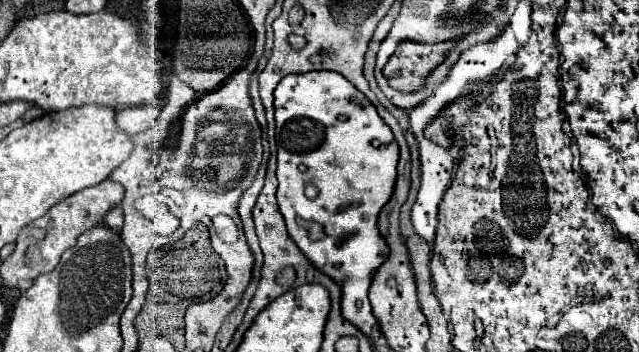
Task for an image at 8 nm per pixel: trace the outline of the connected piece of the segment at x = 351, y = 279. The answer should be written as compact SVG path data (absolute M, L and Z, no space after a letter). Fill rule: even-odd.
M313 70L313 72L305 72L305 74L291 74L291 76L285 76L277 88L275 88L275 122L277 122L277 180L279 180L279 190L277 190L277 200L279 200L279 210L285 218L285 224L287 224L287 232L291 236L291 240L299 246L299 250L305 254L305 258L321 272L329 274L339 286L341 286L341 314L345 320L353 322L353 324L361 324L361 320L375 320L373 314L371 314L371 306L369 306L369 298L367 298L367 290L369 290L369 284L371 284L371 276L373 272L385 262L387 254L389 254L389 248L385 244L385 240L381 238L379 230L377 230L377 216L379 216L379 210L385 206L385 202L391 198L393 194L393 186L395 186L395 178L397 178L397 160L399 160L399 146L393 138L393 132L391 128L379 118L375 106L365 98L365 94L361 94L345 76L337 74L337 72L329 72L329 70ZM305 186L317 186L319 188L319 196L315 200L307 200L303 190ZM301 220L309 222L309 220L317 220L325 232L327 232L327 238L319 240L319 242L309 242L307 238L307 228L301 228Z

